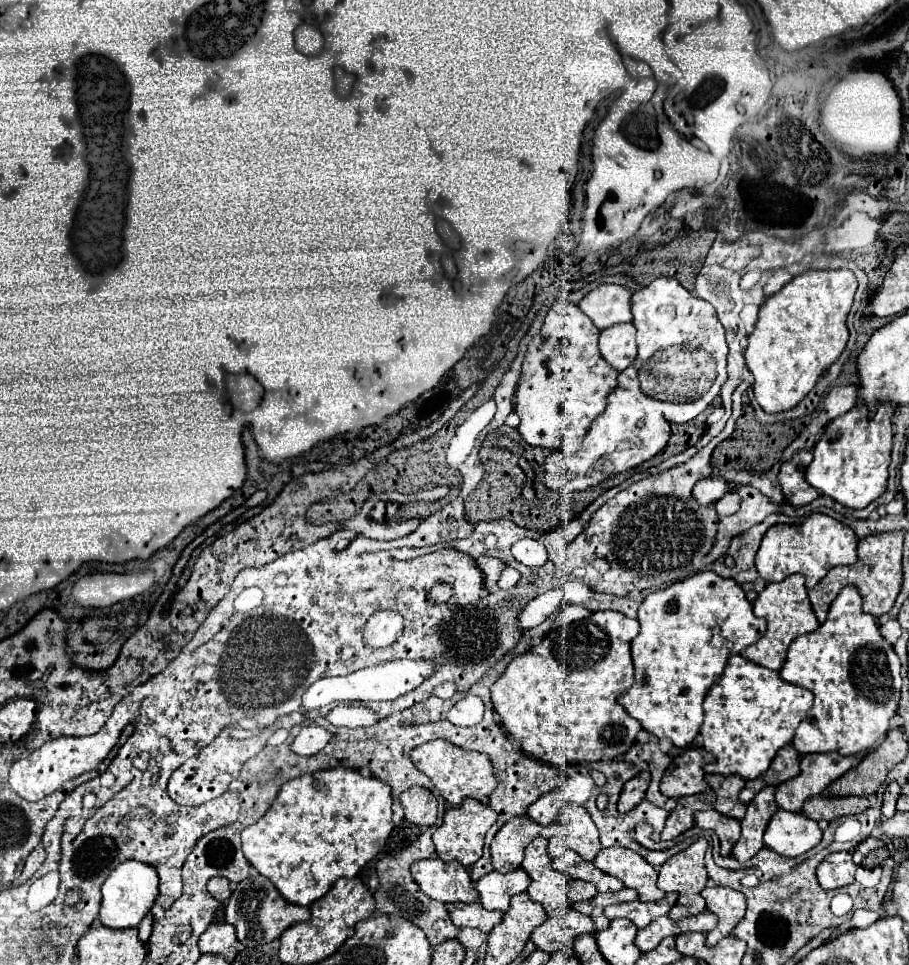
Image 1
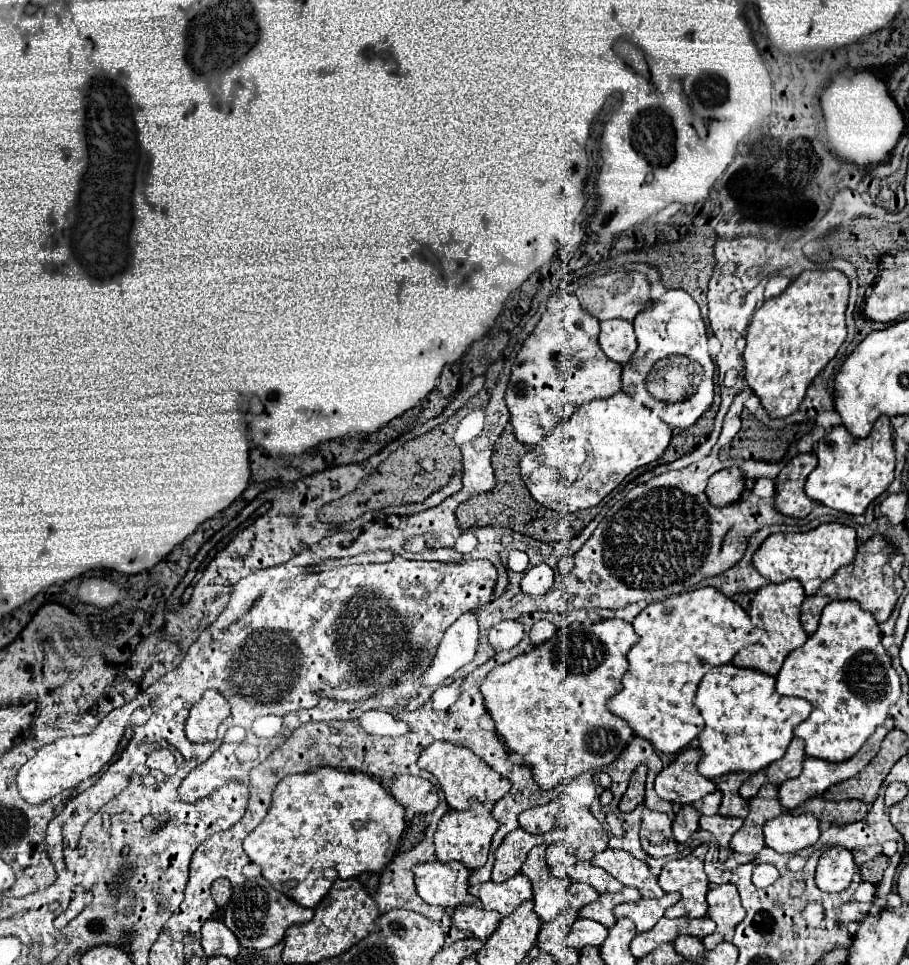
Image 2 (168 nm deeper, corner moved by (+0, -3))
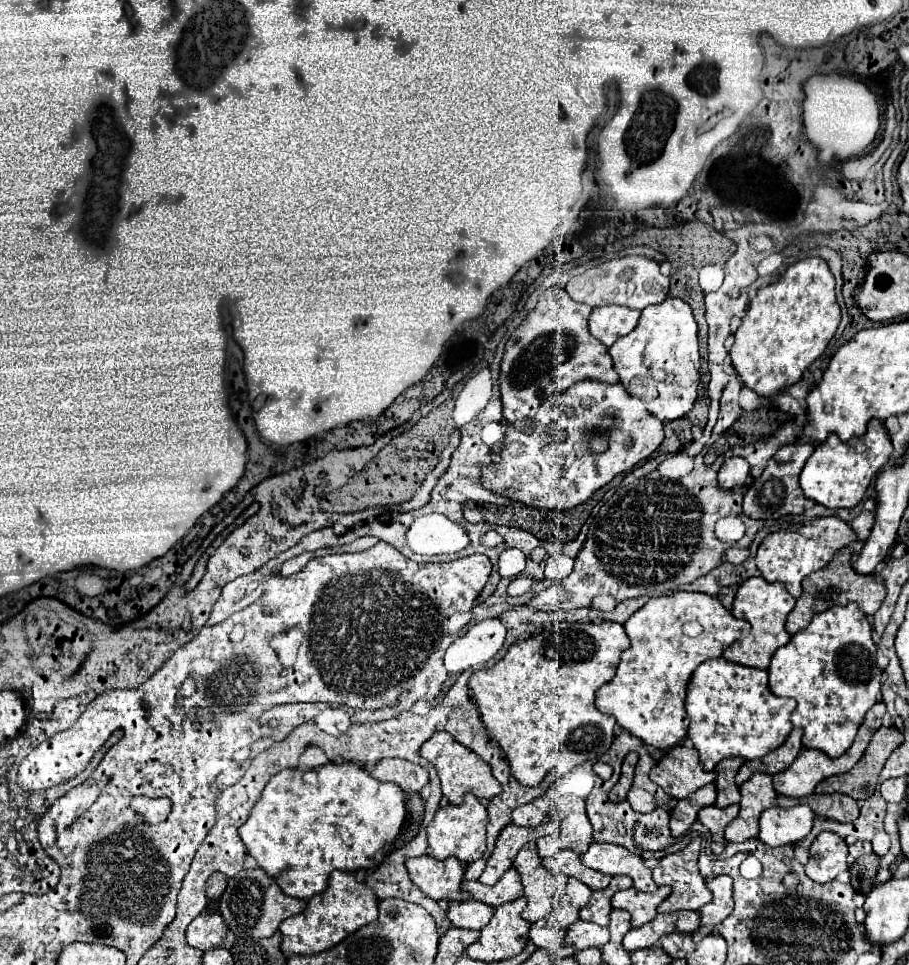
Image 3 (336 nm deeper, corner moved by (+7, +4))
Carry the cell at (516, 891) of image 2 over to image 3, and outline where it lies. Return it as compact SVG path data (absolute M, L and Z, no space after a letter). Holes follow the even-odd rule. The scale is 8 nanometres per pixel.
M511 867L495 885L487 887L479 881L463 881L461 883L461 889L471 893L473 899L481 901L481 903L487 903L491 907L499 907L503 903L509 903L509 901L515 901L523 895L523 889L521 889L521 879L519 879L519 873L515 871L515 867Z

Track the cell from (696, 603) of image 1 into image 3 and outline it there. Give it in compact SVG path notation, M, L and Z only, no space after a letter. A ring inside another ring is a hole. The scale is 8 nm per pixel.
M677 591L673 595L655 597L649 599L645 607L635 611L631 619L625 623L625 633L631 641L631 647L621 655L621 663L617 667L615 677L599 687L595 695L595 707L615 717L617 725L629 731L631 735L639 737L643 743L655 747L655 749L669 749L679 745L687 735L687 713L685 713L685 689L691 679L691 673L707 659L721 657L723 649L735 639L739 639L743 633L749 631L749 623L735 619L715 597L709 597L705 593L687 593Z

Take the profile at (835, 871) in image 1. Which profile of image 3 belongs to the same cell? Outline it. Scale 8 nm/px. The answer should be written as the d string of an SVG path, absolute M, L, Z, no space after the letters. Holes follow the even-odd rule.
M819 833L809 849L809 863L805 865L807 877L815 883L827 883L845 869L849 869L847 843L837 833Z

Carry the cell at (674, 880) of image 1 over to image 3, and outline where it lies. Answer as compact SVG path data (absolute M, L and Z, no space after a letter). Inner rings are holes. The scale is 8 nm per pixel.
M694 838L685 849L673 853L673 855L665 855L657 867L653 869L653 881L657 885L669 885L673 891L671 895L657 907L659 913L675 913L681 909L691 909L691 911L699 911L703 905L707 905L713 895L711 891L705 887L705 879L701 877L698 867L698 857L700 852L701 838Z

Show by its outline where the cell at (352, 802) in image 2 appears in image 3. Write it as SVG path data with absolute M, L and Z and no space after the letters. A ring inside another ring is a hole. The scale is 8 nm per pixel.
M353 761L327 763L304 774L299 769L283 769L267 781L261 799L251 809L247 821L239 827L239 837L245 843L247 853L253 855L257 865L279 883L285 895L307 901L327 889L329 875L335 869L357 871L379 867L393 851L389 845L393 845L395 837L399 835L405 813L405 793L399 789L399 785L377 781Z

